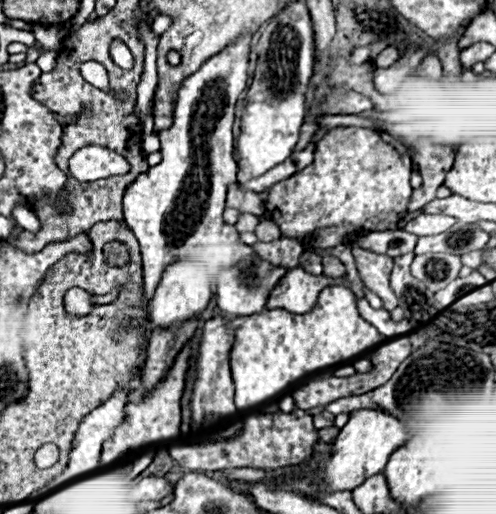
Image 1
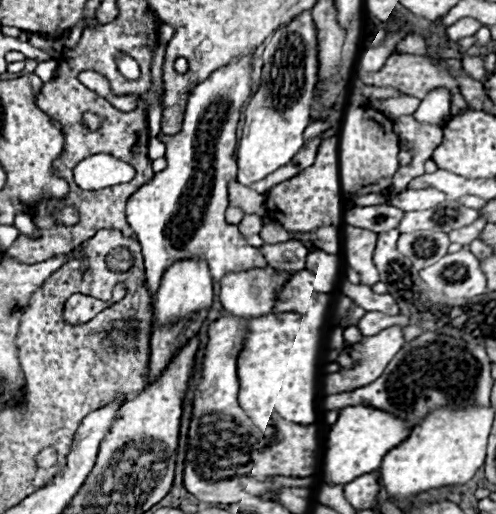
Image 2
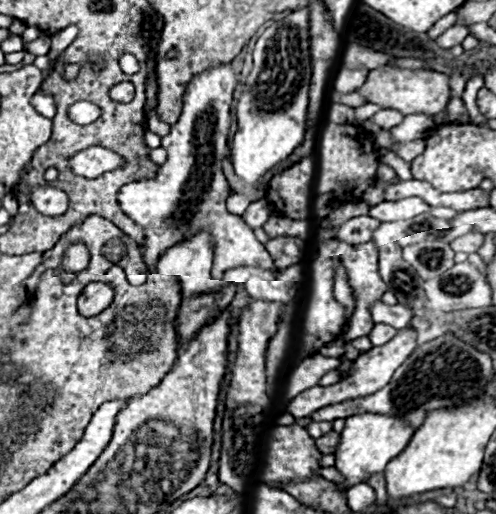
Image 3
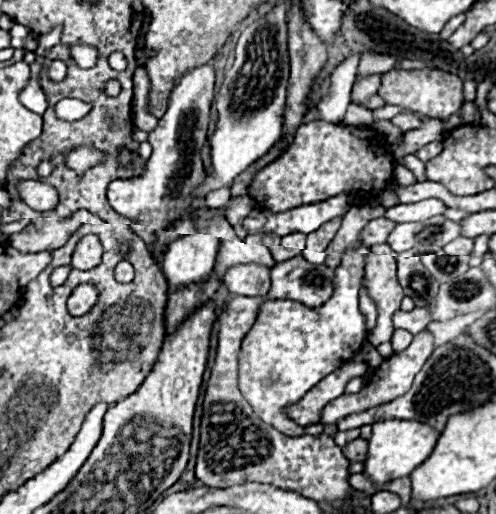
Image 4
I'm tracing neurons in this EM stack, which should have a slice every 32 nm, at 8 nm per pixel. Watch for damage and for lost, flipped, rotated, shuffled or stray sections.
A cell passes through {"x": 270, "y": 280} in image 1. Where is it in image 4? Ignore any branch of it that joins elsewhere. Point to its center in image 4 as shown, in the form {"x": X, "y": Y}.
{"x": 246, "y": 281}

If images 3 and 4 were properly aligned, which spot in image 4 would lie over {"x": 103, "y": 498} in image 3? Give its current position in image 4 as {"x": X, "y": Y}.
{"x": 95, "y": 498}

